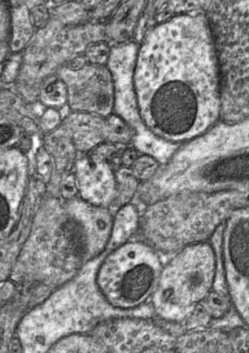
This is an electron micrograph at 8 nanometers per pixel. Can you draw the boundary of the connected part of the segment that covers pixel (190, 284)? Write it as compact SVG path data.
M208 241L186 246L166 258L158 286L149 299L157 316L166 321L184 322L194 306L199 302L204 302L212 290L215 268L214 250Z

